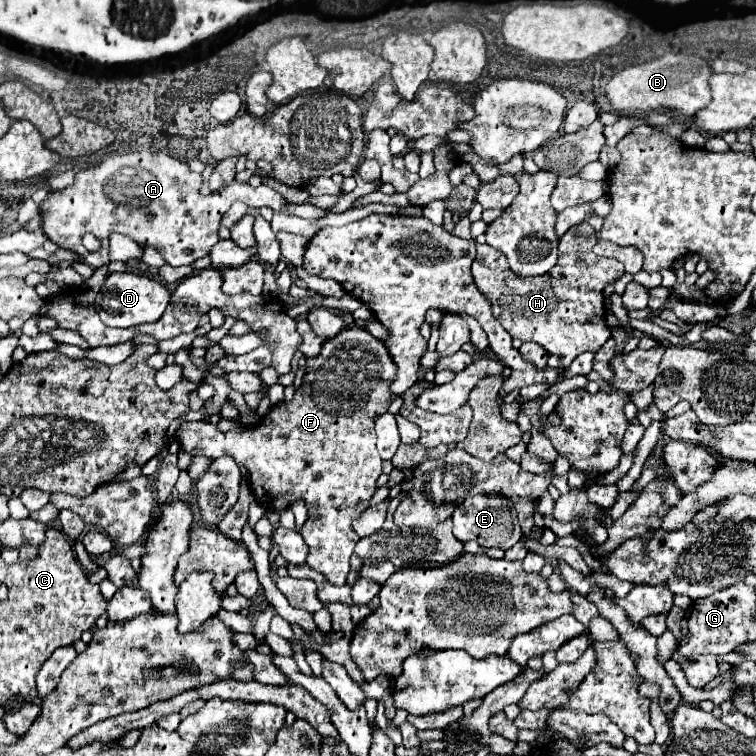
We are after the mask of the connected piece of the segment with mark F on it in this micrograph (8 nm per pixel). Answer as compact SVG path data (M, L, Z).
M350 326L342 330L334 340L326 340L318 356L306 360L302 386L296 390L292 402L278 402L264 418L258 420L258 424L230 432L220 432L216 424L206 420L182 422L174 432L174 440L180 444L180 450L190 456L206 456L214 460L228 454L238 464L246 466L250 488L256 500L268 512L280 512L298 500L304 500L308 508L308 519L300 533L309 547L306 564L326 574L332 584L342 586L350 570L350 556L356 542L360 540L352 528L352 522L368 510L368 504L376 494L376 480L382 474L382 458L376 450L374 418L378 414L384 414L394 398L390 392L390 382L394 376L396 366L384 344L364 328Z

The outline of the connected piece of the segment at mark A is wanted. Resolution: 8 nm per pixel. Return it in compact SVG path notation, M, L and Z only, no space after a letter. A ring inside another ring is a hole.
M130 152L108 156L100 166L80 170L76 182L60 192L52 192L40 206L44 234L60 248L72 250L84 258L84 264L98 268L108 264L108 236L112 232L130 236L140 246L156 248L170 266L192 264L206 256L218 242L220 218L228 212L230 204L244 200L252 208L268 206L276 214L288 216L288 206L278 192L266 184L252 188L250 184L226 184L222 192L210 196L188 196L184 200L184 170L190 170L182 160L170 160L164 152ZM92 232L100 240L100 250L88 252L82 246L82 236Z

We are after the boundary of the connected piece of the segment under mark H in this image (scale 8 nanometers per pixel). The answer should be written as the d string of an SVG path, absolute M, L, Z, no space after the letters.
M586 222L572 226L558 246L556 266L542 276L516 276L506 262L506 256L488 244L476 242L476 258L472 262L472 276L480 292L492 302L494 316L522 342L536 342L548 350L548 366L568 368L582 352L596 352L610 338L606 326L604 288L624 274L622 262L614 258L600 258L592 252L596 244L594 228Z

